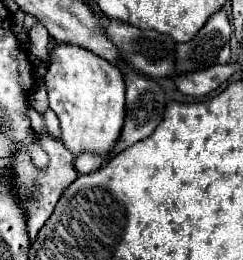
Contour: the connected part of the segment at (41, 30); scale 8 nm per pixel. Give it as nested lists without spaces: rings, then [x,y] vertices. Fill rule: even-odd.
[[[35,21],[35,25],[29,31],[29,51],[43,65],[47,65],[47,61],[49,61],[49,33],[39,21]]]

